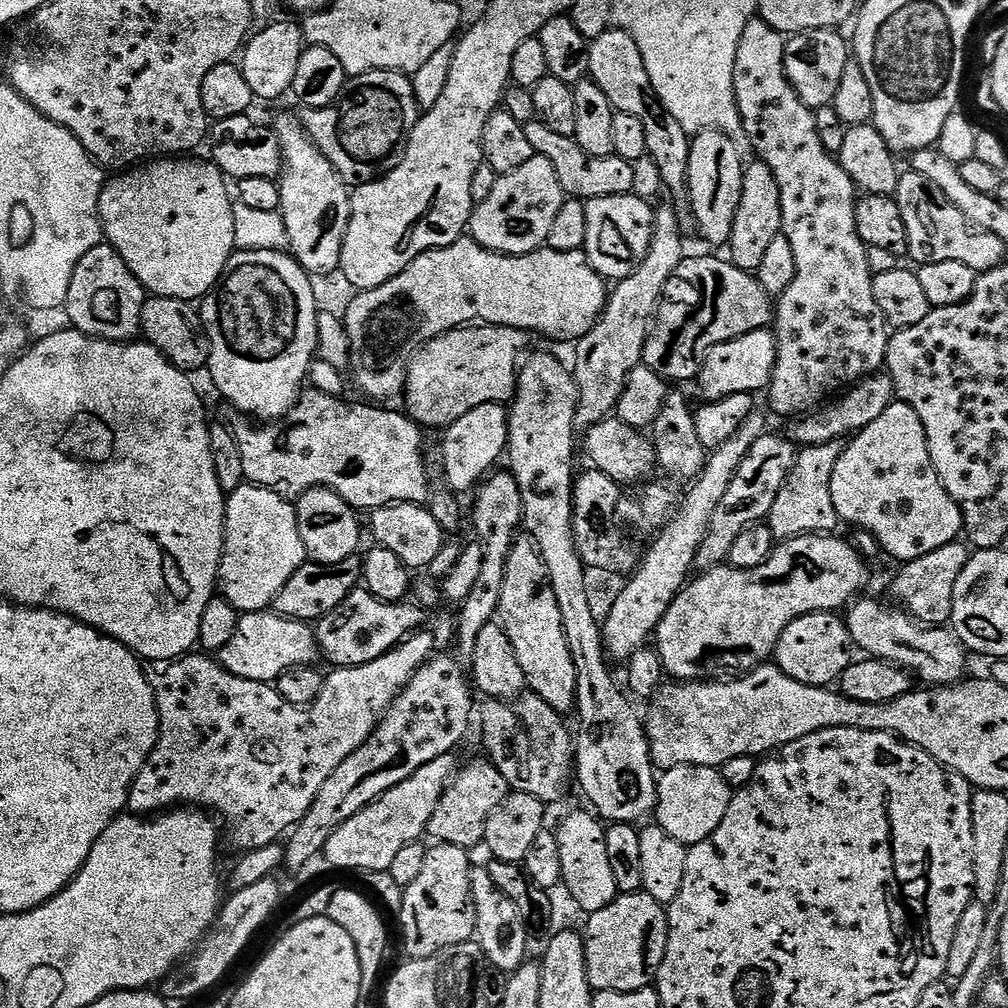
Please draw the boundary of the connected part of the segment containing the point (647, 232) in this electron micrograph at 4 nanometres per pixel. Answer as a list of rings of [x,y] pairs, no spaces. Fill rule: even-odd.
[[[629,194],[594,198],[585,203],[585,212],[586,236],[582,248],[588,254],[592,269],[608,282],[619,282],[634,274],[637,264],[646,258],[650,250],[653,205]]]

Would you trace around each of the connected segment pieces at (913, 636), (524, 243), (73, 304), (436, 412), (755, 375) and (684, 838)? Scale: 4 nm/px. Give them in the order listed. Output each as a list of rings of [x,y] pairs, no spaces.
[[[857,599],[847,609],[846,623],[853,645],[859,651],[861,648],[865,657],[895,664],[914,674],[917,681],[924,680],[920,682],[928,686],[959,684],[965,679],[969,657],[951,627],[925,626],[891,603],[879,604],[876,600],[864,599]]]
[[[533,154],[526,166],[499,177],[486,202],[475,205],[470,221],[470,236],[482,247],[507,256],[536,252],[548,243],[554,218],[565,202],[564,191],[546,158]]]
[[[98,243],[94,246],[94,250],[90,250],[90,254],[86,254],[86,258],[82,258],[82,262],[78,262],[78,266],[74,270],[74,278],[70,278],[66,305],[68,320],[72,323],[69,325],[75,331],[84,332],[88,336],[96,336],[99,340],[131,341],[141,335],[140,323],[145,299],[145,290],[138,282],[138,278],[134,278],[130,266],[126,266],[126,262],[122,262],[122,258],[112,249],[111,244]]]
[[[465,326],[420,345],[408,362],[406,414],[421,429],[447,430],[462,414],[470,414],[478,406],[507,405],[516,394],[522,357],[529,351],[528,340],[529,333],[519,328]]]
[[[759,328],[750,334],[742,334],[730,342],[722,342],[708,351],[708,357],[700,368],[698,385],[705,401],[721,400],[730,394],[763,393],[768,387],[776,365],[776,333]]]
[[[687,764],[667,769],[656,786],[655,823],[666,830],[670,838],[686,846],[697,844],[718,830],[722,818],[726,818],[733,795],[733,789],[728,787],[724,773],[719,768]]]

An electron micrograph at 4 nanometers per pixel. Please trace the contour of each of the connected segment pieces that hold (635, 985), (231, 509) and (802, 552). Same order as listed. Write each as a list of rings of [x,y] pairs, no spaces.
[[[643,890],[617,895],[606,910],[598,910],[587,917],[588,925],[582,928],[584,953],[586,954],[586,974],[590,986],[596,992],[633,992],[649,987],[655,981],[666,954],[668,941],[668,914],[665,905],[659,904]]]
[[[249,483],[227,497],[218,592],[237,612],[243,614],[271,609],[276,603],[278,590],[294,578],[305,562],[296,506],[291,499]]]
[[[836,534],[795,536],[779,541],[766,562],[756,568],[717,566],[701,571],[700,577],[689,579],[660,619],[654,633],[654,647],[664,663],[665,673],[676,682],[704,682],[717,675],[717,656],[721,666],[732,671],[729,673],[747,674],[775,653],[786,626],[799,616],[811,612],[835,613],[840,610],[836,608],[851,605],[868,584],[869,561],[860,555],[855,543],[848,541],[847,544],[838,537]]]

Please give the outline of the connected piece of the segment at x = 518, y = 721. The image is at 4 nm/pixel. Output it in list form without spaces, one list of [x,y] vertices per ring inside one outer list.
[[[531,694],[507,702],[491,698],[483,702],[478,724],[480,720],[485,753],[506,778],[509,789],[534,794],[546,806],[558,803],[574,784],[574,736],[564,725],[565,717]]]

